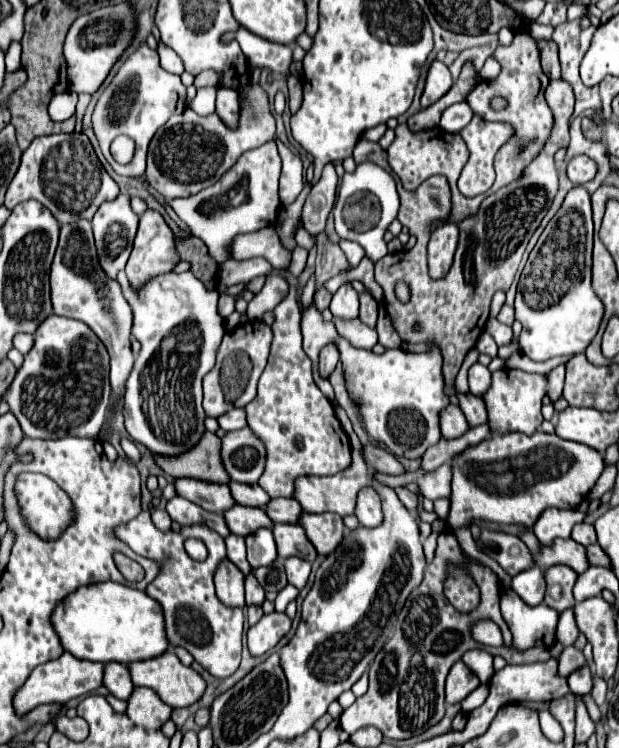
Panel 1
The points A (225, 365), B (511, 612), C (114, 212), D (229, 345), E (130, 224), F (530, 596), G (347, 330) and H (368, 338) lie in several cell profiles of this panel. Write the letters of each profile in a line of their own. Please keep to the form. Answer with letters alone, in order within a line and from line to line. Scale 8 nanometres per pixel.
A D
B
C E
F
G H

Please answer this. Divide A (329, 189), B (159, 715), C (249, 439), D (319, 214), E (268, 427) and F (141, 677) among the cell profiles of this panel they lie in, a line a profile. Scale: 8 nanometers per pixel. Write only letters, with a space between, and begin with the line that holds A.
A D
B
C
E
F

